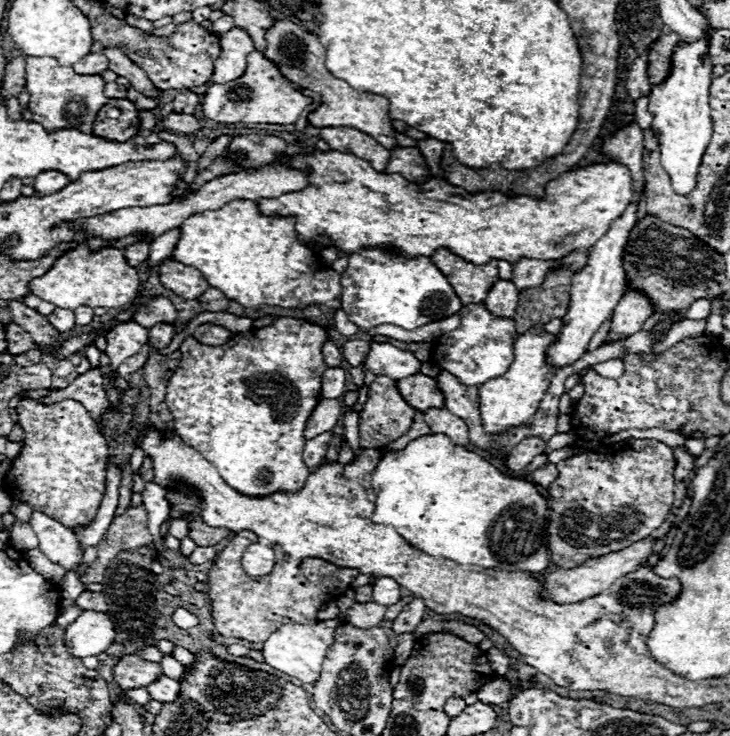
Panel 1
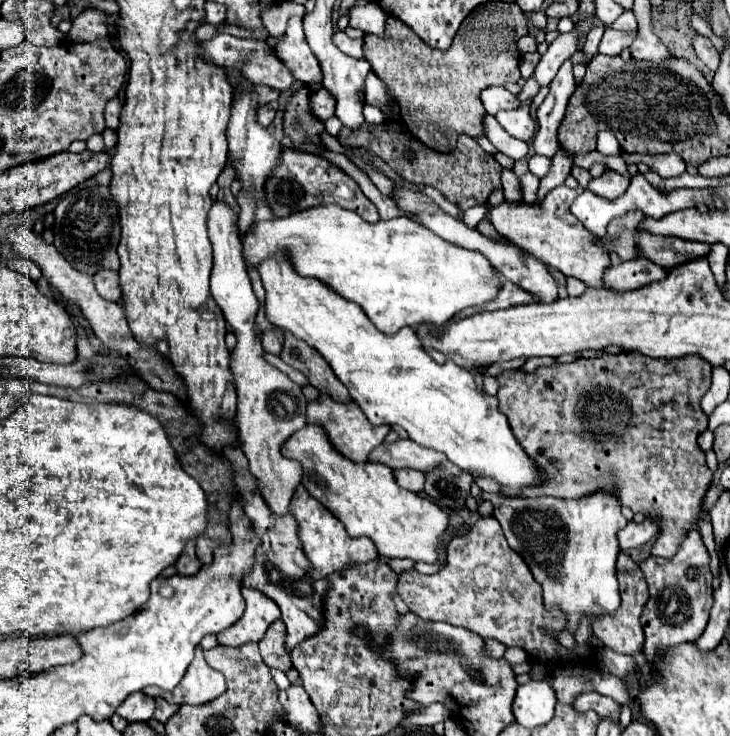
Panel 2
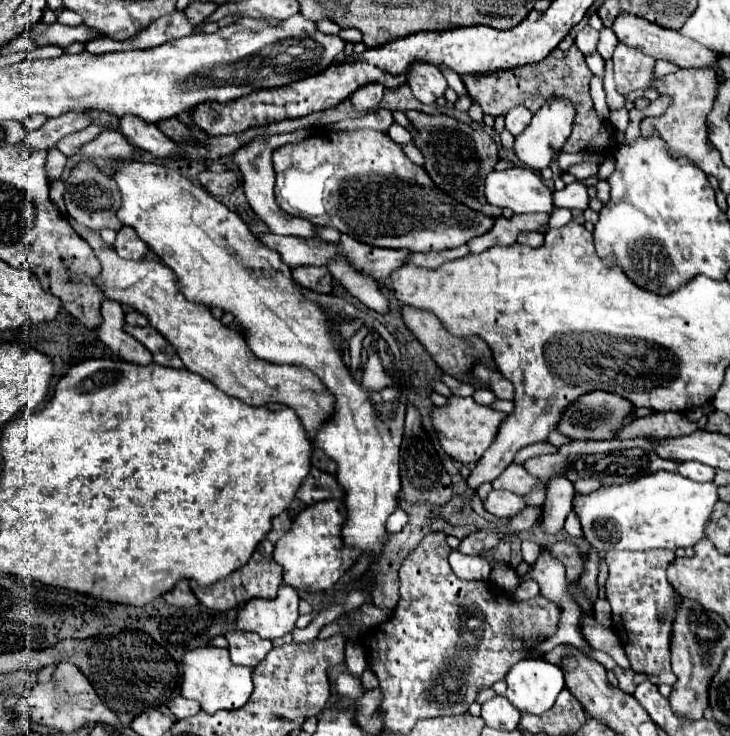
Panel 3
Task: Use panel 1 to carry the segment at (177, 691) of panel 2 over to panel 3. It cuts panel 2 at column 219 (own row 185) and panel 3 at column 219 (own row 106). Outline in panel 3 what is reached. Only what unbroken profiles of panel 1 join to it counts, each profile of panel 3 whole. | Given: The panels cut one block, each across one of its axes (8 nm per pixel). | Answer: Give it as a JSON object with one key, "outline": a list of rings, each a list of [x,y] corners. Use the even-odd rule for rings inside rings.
{"outline":[[[202,646],[196,650],[188,650],[182,656],[182,684],[180,694],[184,698],[200,702],[202,710],[214,714],[218,710],[234,710],[242,708],[254,690],[252,684],[252,668],[238,666],[230,660],[226,648]]]}

